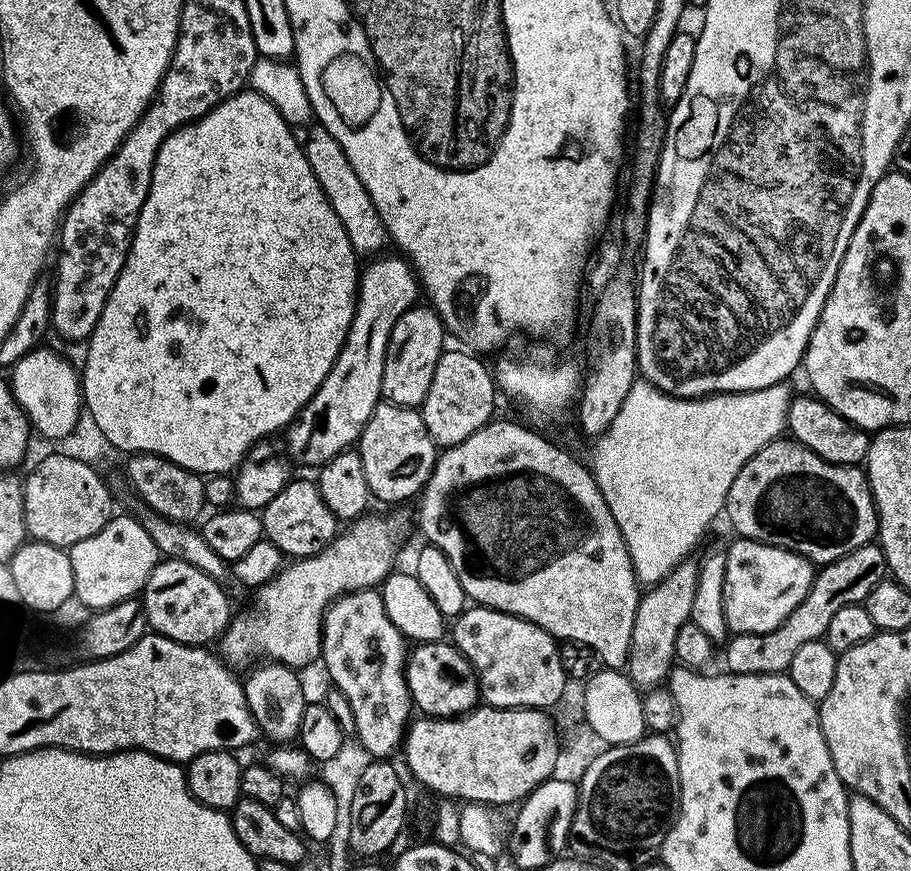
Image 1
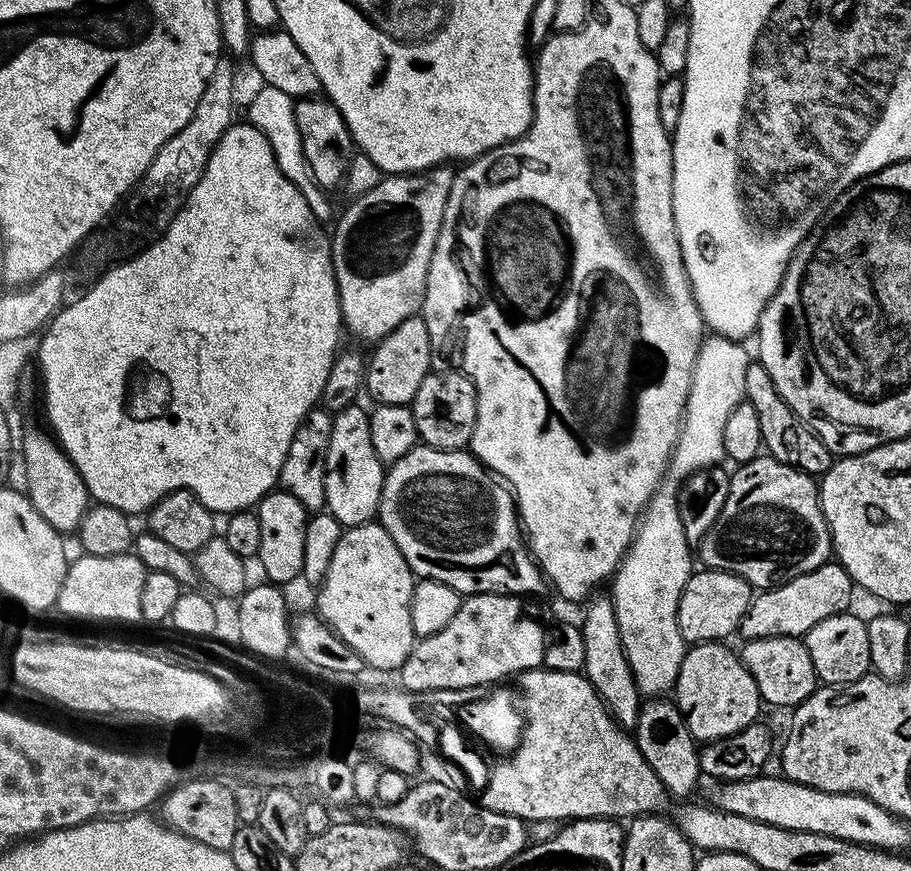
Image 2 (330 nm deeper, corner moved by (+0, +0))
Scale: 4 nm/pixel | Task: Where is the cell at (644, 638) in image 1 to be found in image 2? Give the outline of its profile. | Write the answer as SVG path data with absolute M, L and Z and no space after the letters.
M648 698L641 703L634 729L634 739L642 758L646 758L650 770L658 774L669 797L691 797L688 795L695 790L696 783L702 780L698 741L690 734L680 709L671 699Z

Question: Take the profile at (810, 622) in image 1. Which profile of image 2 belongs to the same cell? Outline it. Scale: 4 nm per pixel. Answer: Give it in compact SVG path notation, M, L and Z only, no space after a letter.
M838 562L818 566L818 570L810 570L810 574L802 574L784 584L776 585L775 588L757 591L746 614L742 614L738 629L739 639L745 641L779 636L803 638L810 626L818 626L822 618L849 611L853 607L852 592L854 593L854 585L850 574L846 574L846 570Z

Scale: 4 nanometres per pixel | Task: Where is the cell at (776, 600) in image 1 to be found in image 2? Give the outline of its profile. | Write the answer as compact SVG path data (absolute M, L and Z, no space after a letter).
M713 568L693 571L678 602L678 630L685 645L727 641L727 636L739 629L742 614L746 614L753 595L752 585L738 574Z

